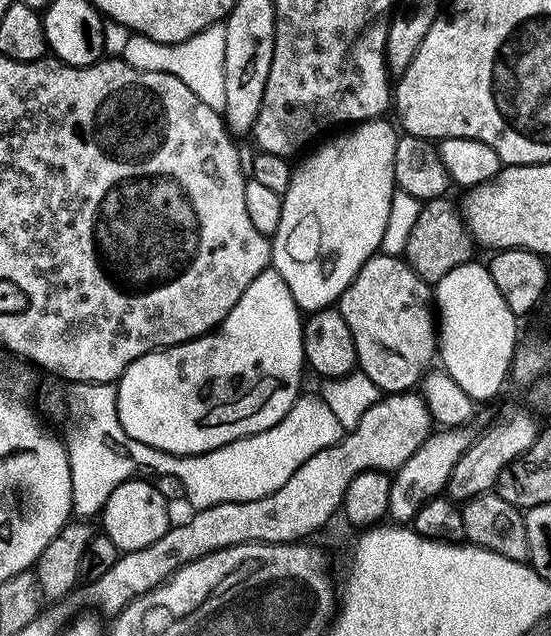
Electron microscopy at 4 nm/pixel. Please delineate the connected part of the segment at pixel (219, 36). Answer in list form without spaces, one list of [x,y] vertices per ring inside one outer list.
[[[222,23],[205,27],[197,35],[172,45],[154,41],[140,33],[128,38],[121,53],[122,60],[128,65],[141,71],[173,75],[181,79],[181,83],[185,83],[201,103],[220,111],[225,107],[225,27]]]

